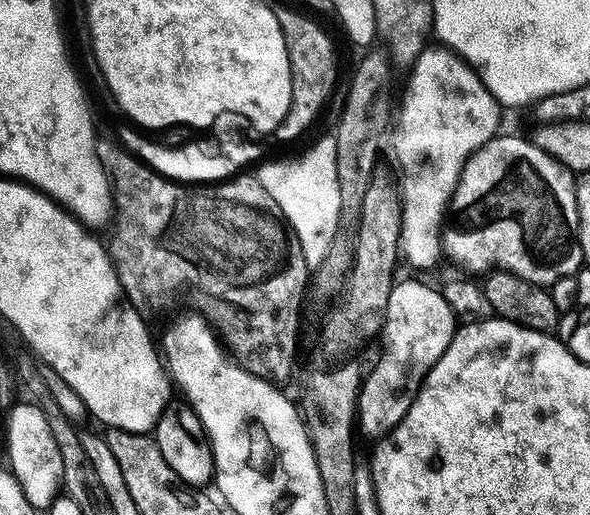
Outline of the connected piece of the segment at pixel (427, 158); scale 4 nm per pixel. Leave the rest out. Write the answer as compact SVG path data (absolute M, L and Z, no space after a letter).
M435 45L434 48L431 46L429 50L423 49L418 58L414 60L412 66L409 68L410 80L406 83L406 96L401 96L400 106L396 111L396 118L392 123L392 130L388 135L388 151L394 154L394 163L398 166L398 181L396 180L397 190L400 192L400 200L402 207L402 231L401 231L401 244L400 244L400 255L403 260L406 259L414 267L419 267L420 270L426 271L429 267L434 267L438 263L438 258L443 258L444 248L442 245L442 232L444 230L444 224L448 219L448 208L451 199L454 197L454 190L458 188L458 182L462 176L462 170L464 165L472 157L472 153L476 153L482 148L482 146L490 139L495 138L499 134L500 128L498 128L498 122L502 119L504 114L503 108L498 102L492 97L489 86L480 81L478 74L468 66L466 62L455 55L449 48Z

